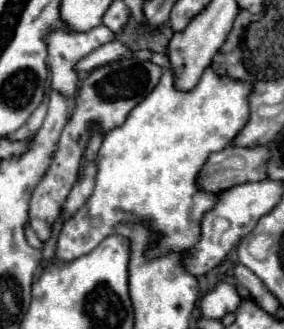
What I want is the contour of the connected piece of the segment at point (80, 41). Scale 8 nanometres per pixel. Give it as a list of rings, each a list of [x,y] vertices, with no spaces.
[[[96,26],[82,34],[72,34],[64,30],[50,30],[44,38],[48,48],[48,66],[52,70],[52,88],[64,92],[66,96],[74,96],[78,86],[78,74],[72,66],[98,46],[112,42],[114,32],[106,26]]]

